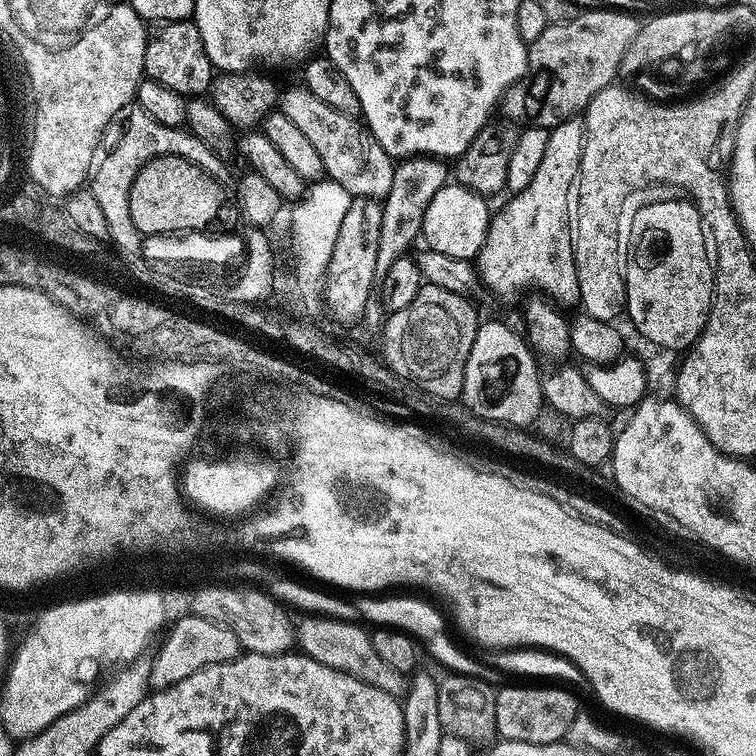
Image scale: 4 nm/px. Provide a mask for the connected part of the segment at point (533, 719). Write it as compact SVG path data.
M513 684L499 687L495 698L495 722L501 739L553 744L568 733L580 713L577 698L571 689L554 684Z

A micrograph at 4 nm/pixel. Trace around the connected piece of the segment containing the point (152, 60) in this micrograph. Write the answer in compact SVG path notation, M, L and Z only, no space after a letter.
M173 20L165 23L149 39L144 59L144 75L185 98L203 97L214 83L214 69L206 54L202 34L191 20Z

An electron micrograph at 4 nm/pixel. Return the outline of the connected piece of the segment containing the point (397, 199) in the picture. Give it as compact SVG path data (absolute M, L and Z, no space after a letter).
M416 154L411 158L404 158L394 167L394 178L390 186L390 194L382 201L384 213L380 216L378 239L376 242L376 266L383 270L390 266L399 256L405 255L408 246L418 240L424 226L426 206L434 198L434 194L442 186L440 171L445 161L433 158L428 154Z

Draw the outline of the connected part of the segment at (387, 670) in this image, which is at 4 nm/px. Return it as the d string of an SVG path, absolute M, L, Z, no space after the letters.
M308 618L304 625L298 628L298 648L305 656L322 662L322 666L349 672L367 684L378 686L382 690L393 694L400 694L406 688L405 673L399 672L390 664L384 662L378 656L378 650L374 650L372 637L366 631L359 628L360 624L347 620L327 618Z

